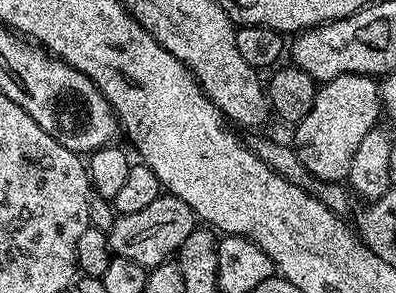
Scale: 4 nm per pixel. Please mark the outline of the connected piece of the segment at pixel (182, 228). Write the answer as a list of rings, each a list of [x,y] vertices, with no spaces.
[[[164,192],[154,204],[142,208],[142,212],[122,214],[113,221],[111,230],[107,231],[108,249],[117,258],[134,260],[134,264],[153,268],[167,263],[179,251],[182,240],[186,240],[197,226],[198,219],[190,204]]]

